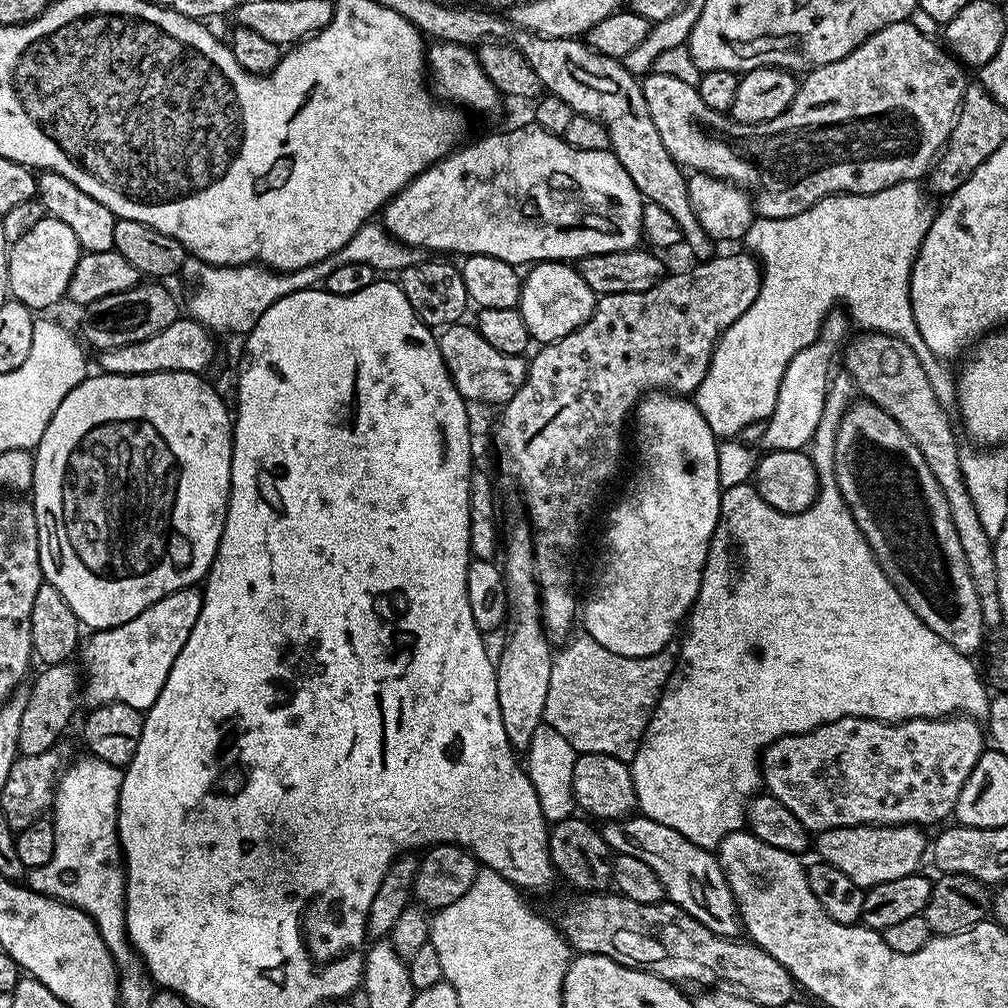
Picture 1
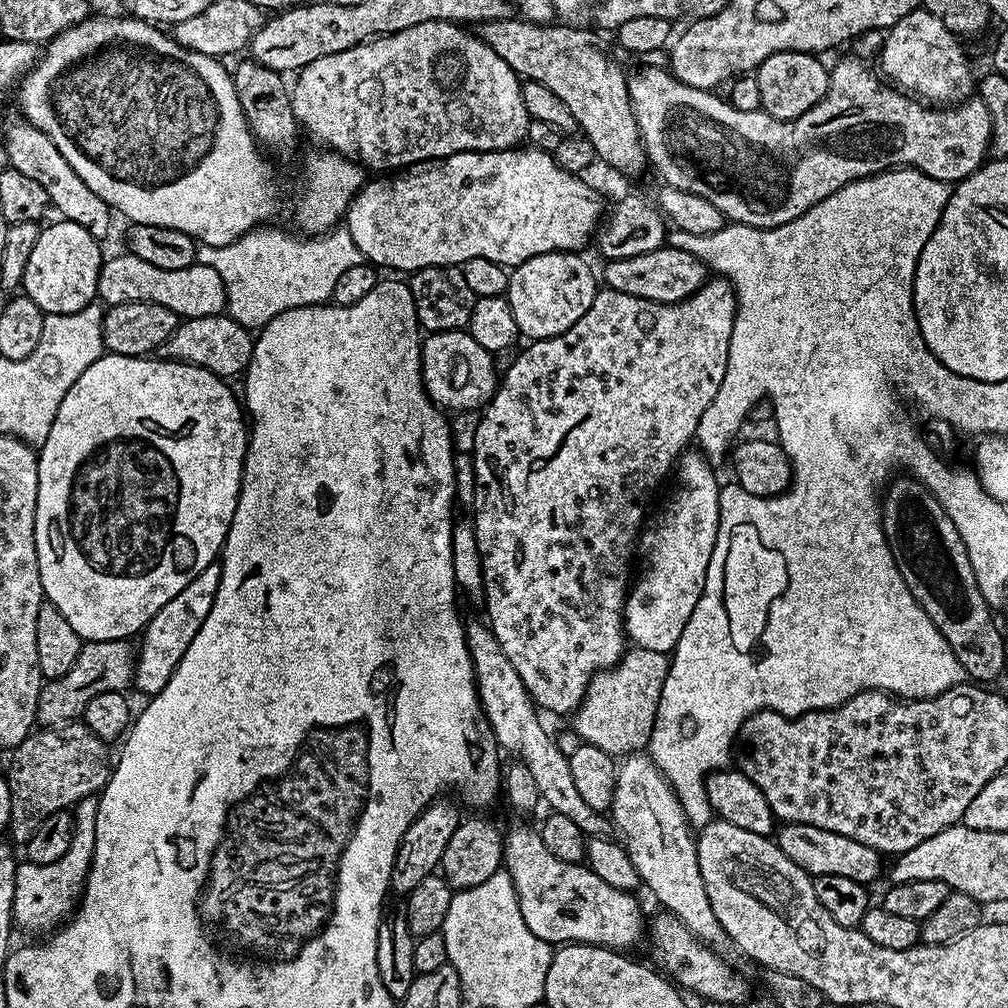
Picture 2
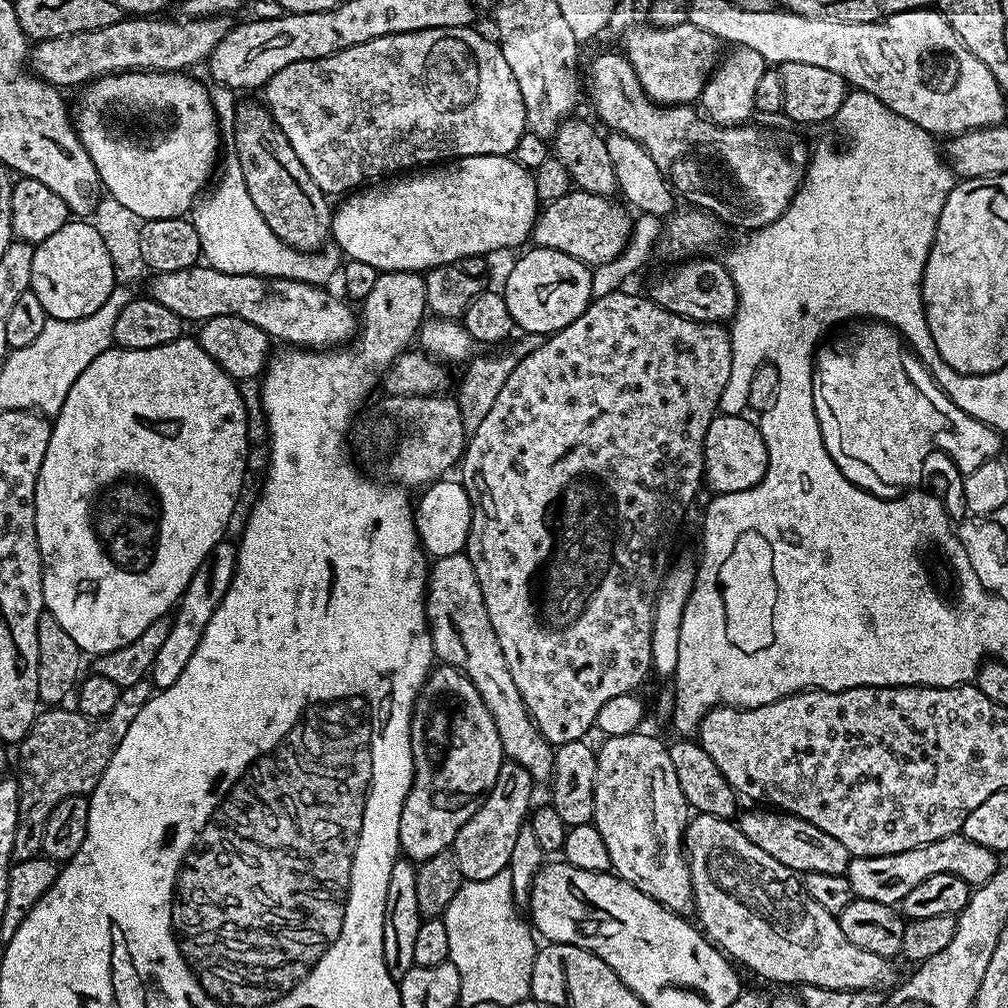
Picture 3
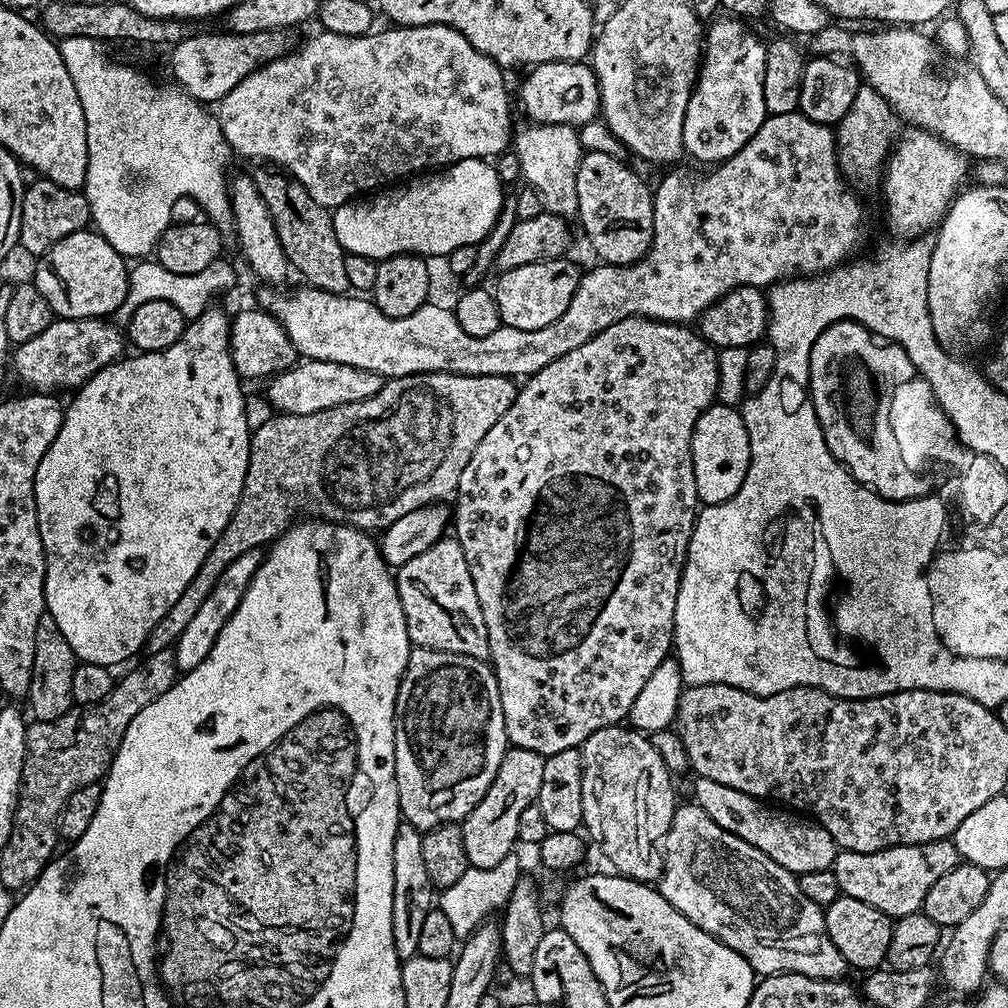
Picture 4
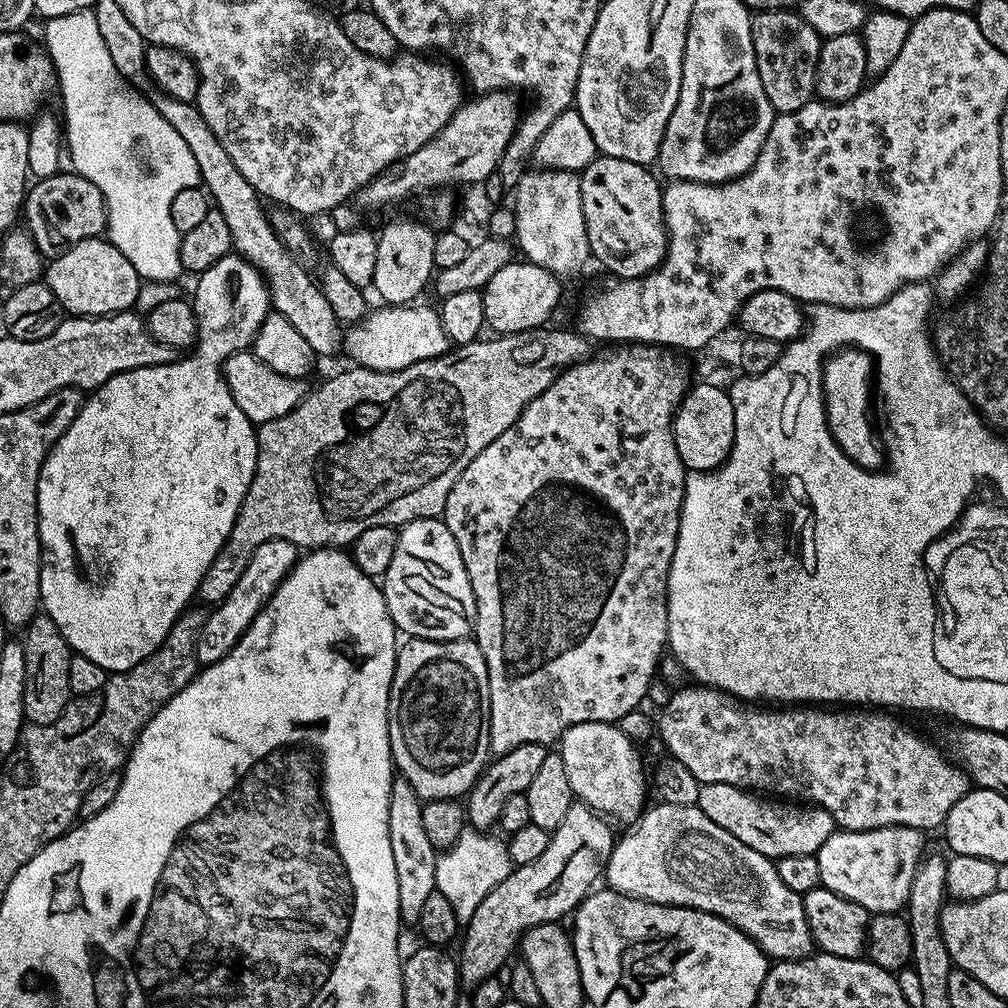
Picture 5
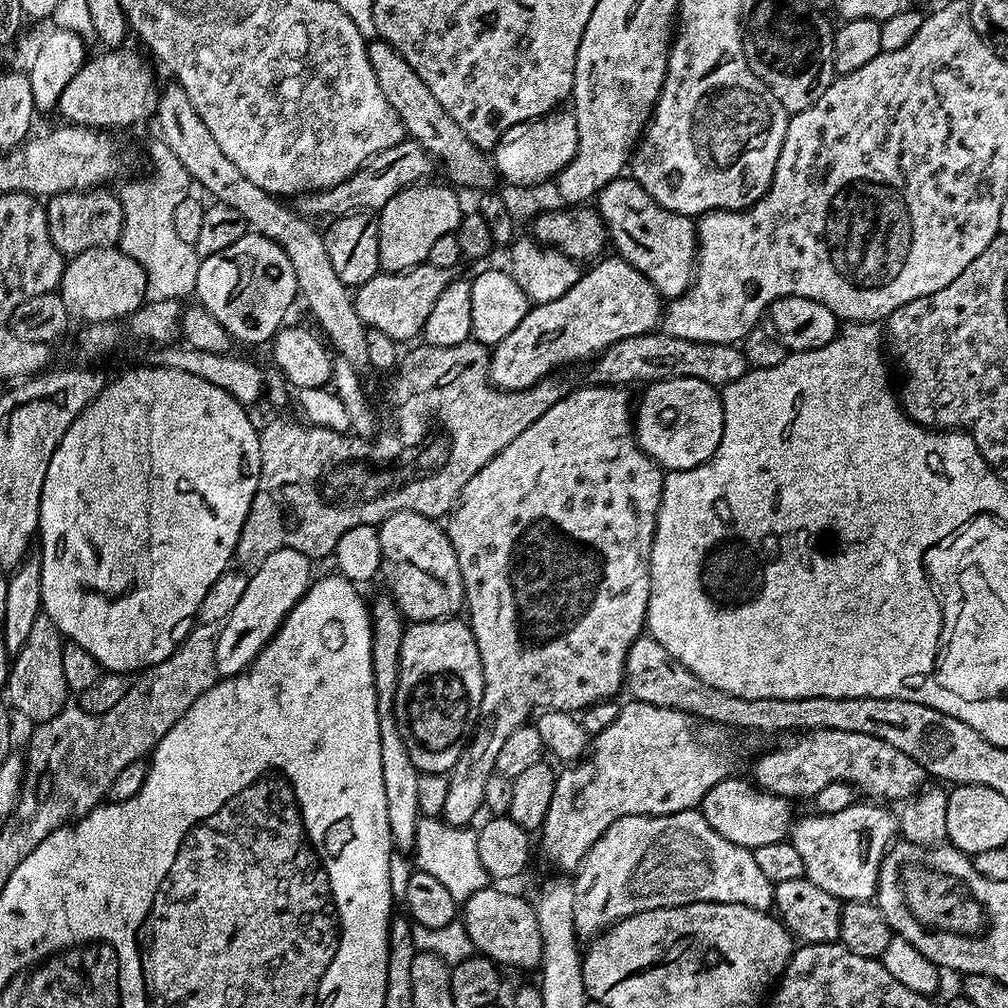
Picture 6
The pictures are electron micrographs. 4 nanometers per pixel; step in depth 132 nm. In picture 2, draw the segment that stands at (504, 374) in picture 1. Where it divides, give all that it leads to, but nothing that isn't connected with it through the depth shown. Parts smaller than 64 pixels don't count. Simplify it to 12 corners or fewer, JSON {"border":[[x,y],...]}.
{"border":[[466,330],[420,345],[424,389],[441,409],[487,405],[493,353]]}

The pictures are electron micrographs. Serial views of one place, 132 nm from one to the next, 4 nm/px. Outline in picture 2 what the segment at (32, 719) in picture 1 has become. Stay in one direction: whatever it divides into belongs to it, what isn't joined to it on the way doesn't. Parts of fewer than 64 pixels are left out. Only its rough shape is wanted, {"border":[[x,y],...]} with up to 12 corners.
{"border":[[128,640],[81,643],[74,666],[41,687],[40,728],[83,717],[99,692],[134,684]]}

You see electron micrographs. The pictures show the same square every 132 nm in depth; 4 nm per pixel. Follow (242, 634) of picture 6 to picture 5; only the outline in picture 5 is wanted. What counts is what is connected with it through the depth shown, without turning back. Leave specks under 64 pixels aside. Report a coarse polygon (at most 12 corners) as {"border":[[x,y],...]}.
{"border":[[262,542],[228,597],[208,612],[196,658],[213,664],[246,634],[297,559]]}

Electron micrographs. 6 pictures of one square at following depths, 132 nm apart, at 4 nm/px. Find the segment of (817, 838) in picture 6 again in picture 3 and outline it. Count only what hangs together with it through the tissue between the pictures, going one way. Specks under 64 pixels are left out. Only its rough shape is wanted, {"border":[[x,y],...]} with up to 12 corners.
{"border":[[957,834],[849,859],[853,897],[896,906],[933,874],[970,886],[997,853]]}

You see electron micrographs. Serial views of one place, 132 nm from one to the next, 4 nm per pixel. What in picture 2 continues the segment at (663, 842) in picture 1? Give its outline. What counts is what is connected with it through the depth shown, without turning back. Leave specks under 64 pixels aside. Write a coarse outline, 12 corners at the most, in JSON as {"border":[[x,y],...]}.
{"border":[[484,622],[469,623],[476,691],[497,744],[534,774],[541,801],[585,837],[586,806],[568,757],[536,717],[518,670]]}

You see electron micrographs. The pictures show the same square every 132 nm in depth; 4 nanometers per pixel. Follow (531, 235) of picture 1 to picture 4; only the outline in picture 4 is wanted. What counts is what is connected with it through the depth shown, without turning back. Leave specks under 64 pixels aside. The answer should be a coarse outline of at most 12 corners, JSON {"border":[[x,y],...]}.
{"border":[[460,160],[331,209],[345,253],[446,258],[490,234],[495,163]]}

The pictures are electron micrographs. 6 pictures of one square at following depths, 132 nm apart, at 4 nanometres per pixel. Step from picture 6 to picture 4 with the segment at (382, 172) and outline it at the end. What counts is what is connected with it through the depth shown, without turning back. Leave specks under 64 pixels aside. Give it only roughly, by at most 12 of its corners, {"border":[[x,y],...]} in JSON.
{"border":[[547,60],[520,84],[529,121],[597,119],[592,65]]}

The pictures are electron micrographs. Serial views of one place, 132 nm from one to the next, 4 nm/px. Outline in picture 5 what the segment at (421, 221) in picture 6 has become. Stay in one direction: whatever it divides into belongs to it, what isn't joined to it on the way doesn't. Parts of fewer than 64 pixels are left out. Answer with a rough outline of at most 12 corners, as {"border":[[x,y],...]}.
{"border":[[396,220],[378,232],[371,287],[408,306],[434,276],[437,233]]}

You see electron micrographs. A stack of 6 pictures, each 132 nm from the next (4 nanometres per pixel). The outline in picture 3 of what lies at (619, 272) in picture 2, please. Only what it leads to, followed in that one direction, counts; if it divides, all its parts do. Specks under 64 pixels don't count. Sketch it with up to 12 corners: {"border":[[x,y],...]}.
{"border":[[684,258],[650,299],[686,320],[728,322],[738,290],[719,259]]}

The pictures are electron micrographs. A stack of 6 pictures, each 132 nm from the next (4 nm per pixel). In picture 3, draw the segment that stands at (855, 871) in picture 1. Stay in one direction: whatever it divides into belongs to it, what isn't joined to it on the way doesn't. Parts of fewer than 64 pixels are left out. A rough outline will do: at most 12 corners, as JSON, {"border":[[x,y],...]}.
{"border":[[741,811],[754,846],[797,874],[843,876],[838,838],[788,812]]}

